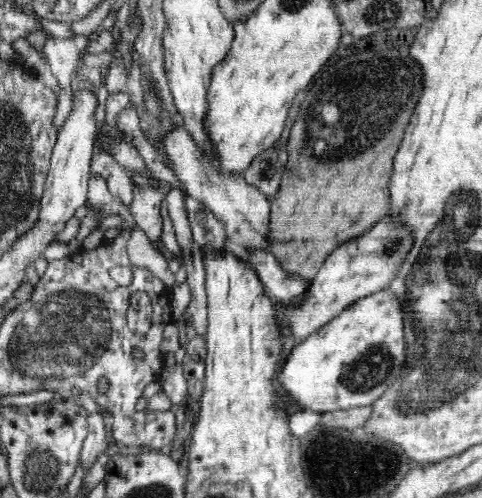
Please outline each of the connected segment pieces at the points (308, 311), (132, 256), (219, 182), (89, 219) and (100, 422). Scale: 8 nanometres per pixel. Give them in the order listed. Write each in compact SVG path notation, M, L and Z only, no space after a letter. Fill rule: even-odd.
M393 216L378 220L368 232L338 244L326 257L322 268L310 282L308 296L297 306L287 306L286 326L298 342L311 336L318 329L330 323L350 304L358 302L364 296L376 294L387 288L396 276L400 263L404 260L413 243L412 231L399 224Z
M132 224L131 227L131 237L127 241L127 253L131 265L147 268L171 289L175 283L175 274L170 271L166 258L152 245L148 235L137 224Z
M174 126L173 132L169 133L162 142L164 151L168 153L168 159L172 163L172 171L174 175L182 181L187 194L196 200L202 201L215 215L220 222L226 227L228 235L227 252L238 256L240 259L246 259L248 251L251 248L262 248L269 251L267 245L267 232L269 231L269 216L271 211L270 199L260 192L260 189L245 181L242 172L238 174L227 175L223 173L216 165L212 165L209 158L202 153L202 149L198 148L196 141L183 128Z
M93 175L89 178L85 204L88 213L80 221L78 234L75 236L81 245L83 239L98 228L101 220L106 216L125 213L123 204L118 198L112 196L106 180L101 175Z
M92 412L88 415L88 432L83 440L83 447L79 461L85 474L95 463L96 457L100 456L108 446L107 436L110 434L104 424L104 415L100 412Z

